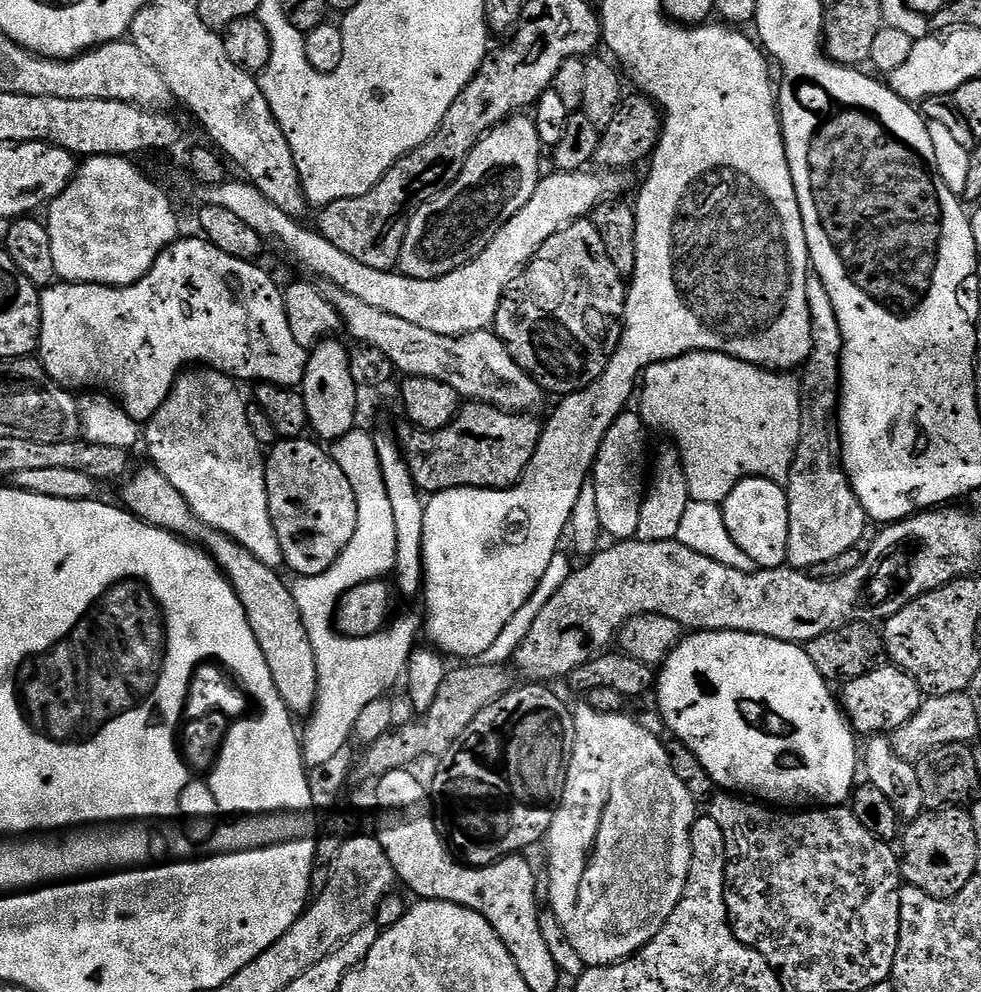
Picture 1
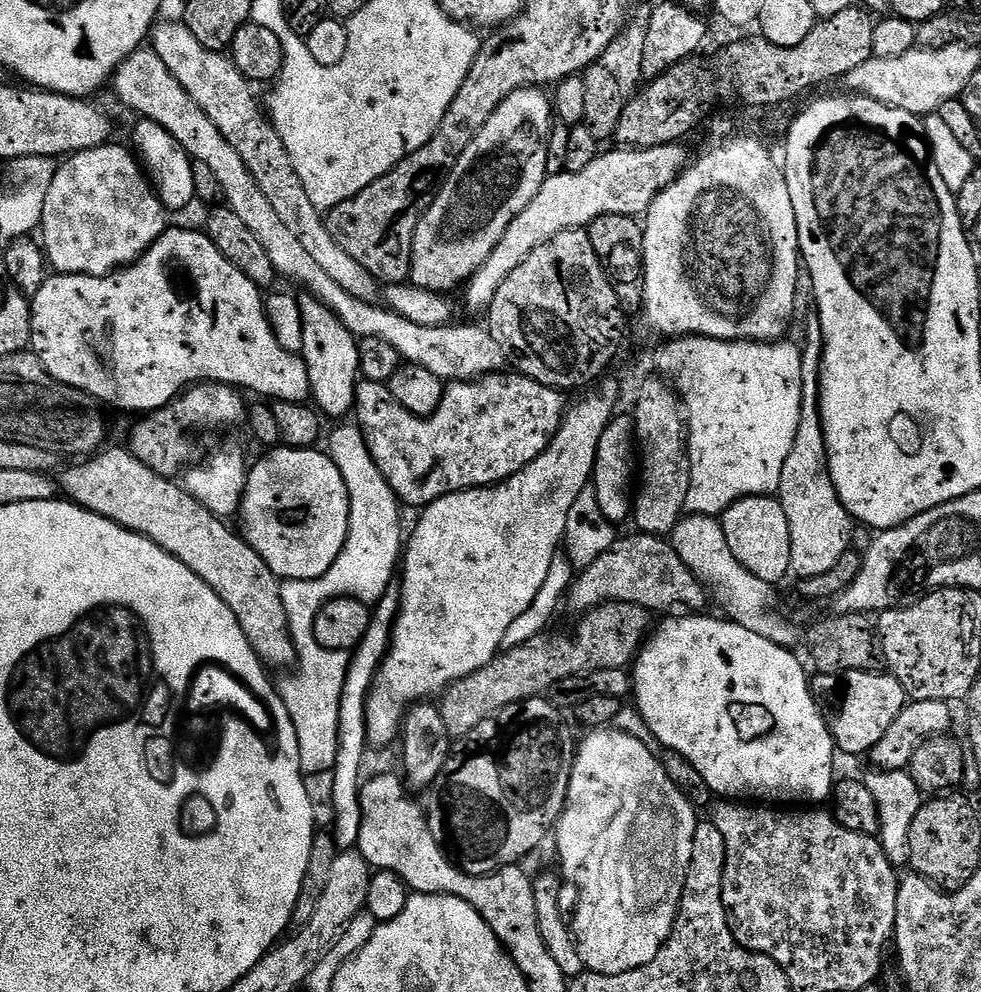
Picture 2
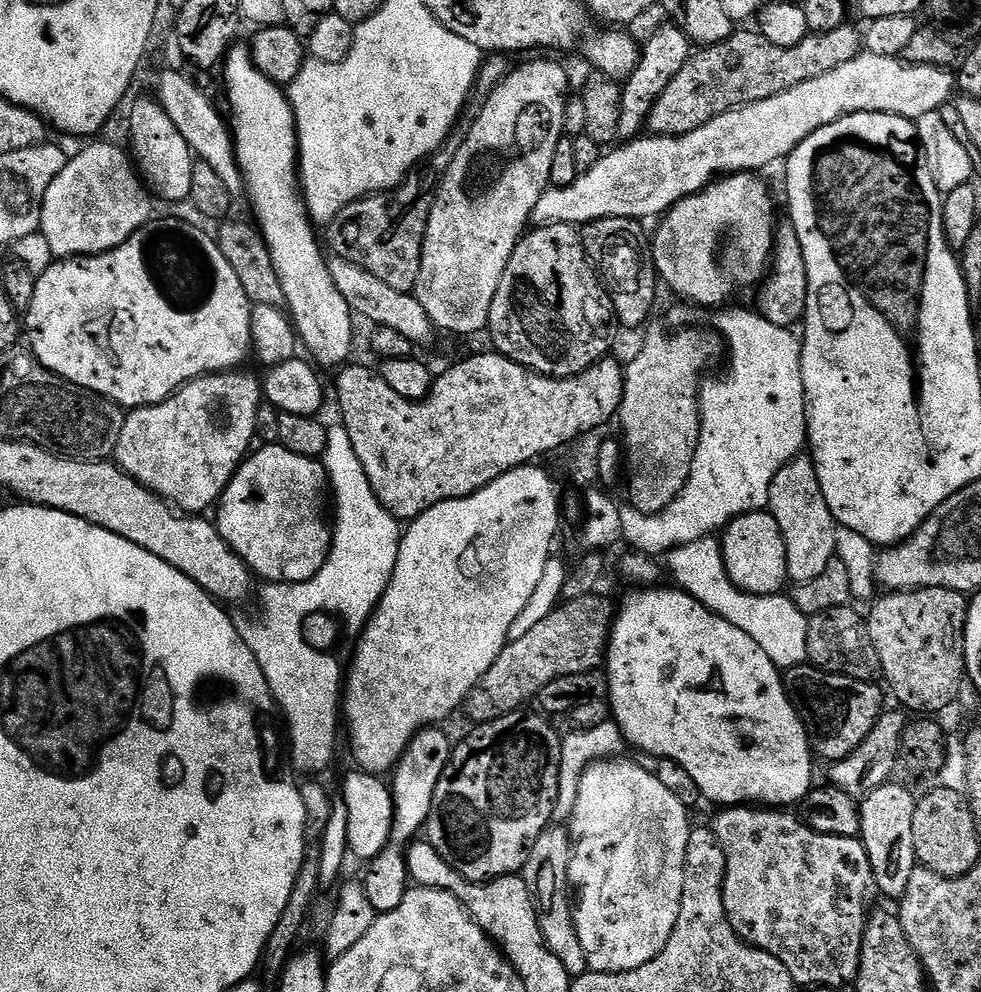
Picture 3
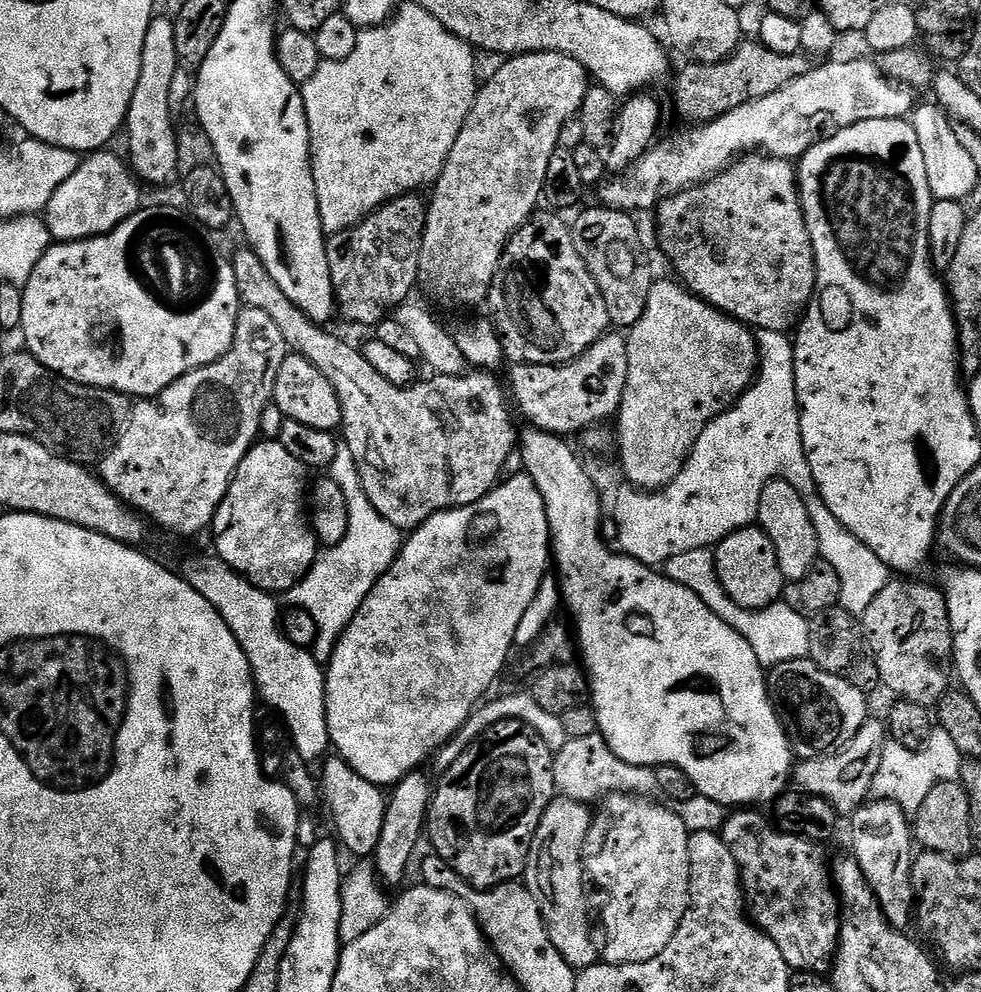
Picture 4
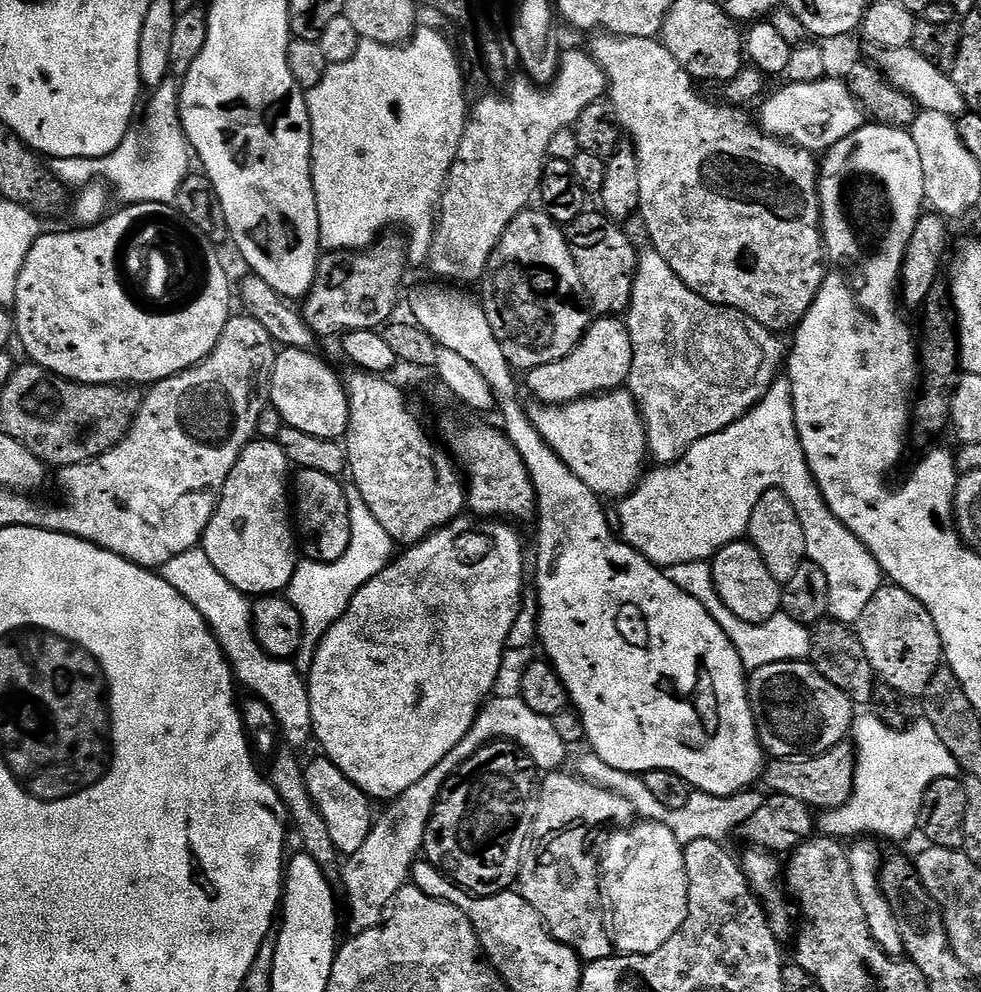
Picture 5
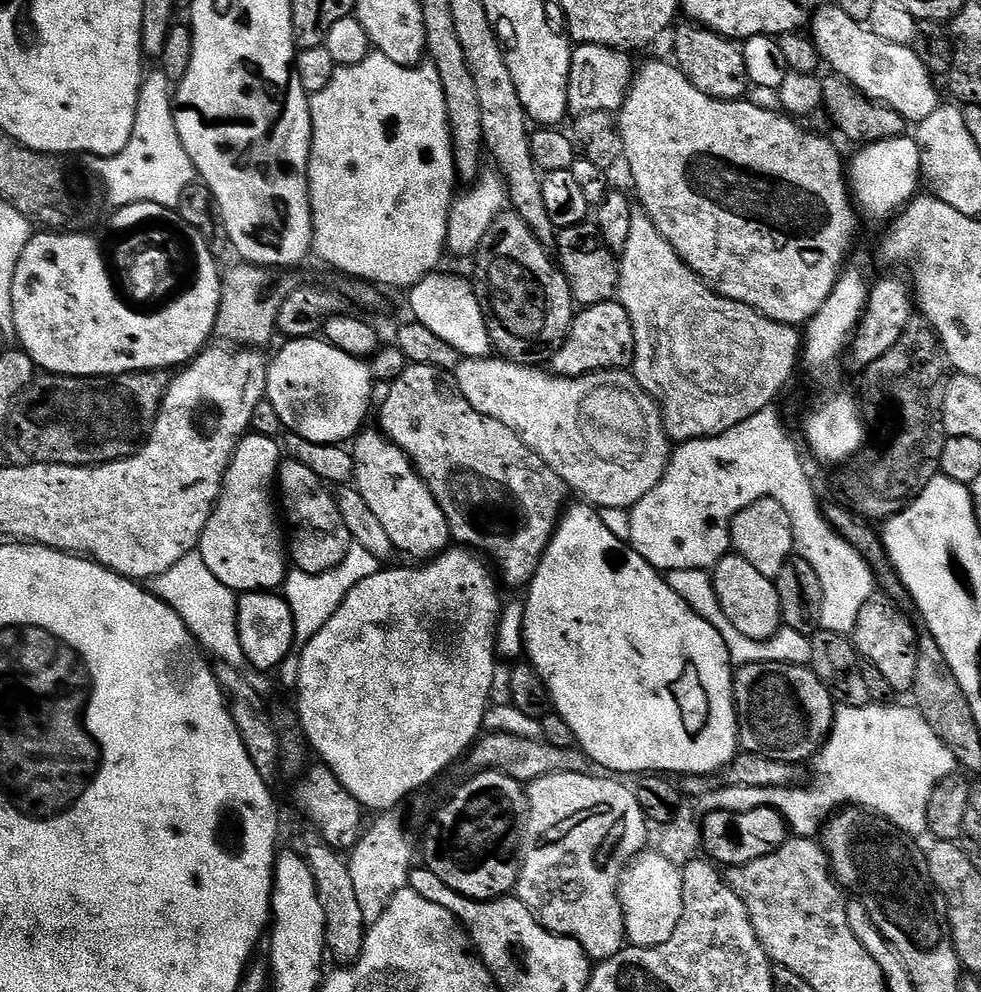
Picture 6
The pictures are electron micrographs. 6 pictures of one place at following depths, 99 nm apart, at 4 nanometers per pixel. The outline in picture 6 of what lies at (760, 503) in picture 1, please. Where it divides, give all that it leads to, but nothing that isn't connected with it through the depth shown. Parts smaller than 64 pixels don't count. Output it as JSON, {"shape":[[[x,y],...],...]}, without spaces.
{"shape":[[[735,554],[726,555],[711,569],[711,574],[718,602],[722,606],[722,614],[726,614],[730,623],[741,634],[746,634],[746,638],[768,640],[782,627],[775,580],[766,578],[766,574],[761,574],[755,566],[750,566],[746,558]]]}

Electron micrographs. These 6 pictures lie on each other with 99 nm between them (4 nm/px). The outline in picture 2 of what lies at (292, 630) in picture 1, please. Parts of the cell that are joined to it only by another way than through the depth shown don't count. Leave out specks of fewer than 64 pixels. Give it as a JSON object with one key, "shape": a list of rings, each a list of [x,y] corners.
{"shape":[[[108,446],[99,454],[73,464],[76,465],[66,469],[60,480],[58,476],[59,491],[71,503],[90,510],[126,530],[137,532],[139,536],[146,537],[162,550],[166,550],[166,554],[178,558],[182,566],[190,566],[190,570],[194,570],[194,574],[198,574],[198,578],[202,578],[202,582],[206,582],[206,586],[210,586],[210,590],[214,590],[214,594],[218,594],[218,598],[222,598],[222,602],[230,606],[230,610],[238,618],[238,626],[242,626],[242,634],[246,634],[250,646],[269,669],[288,670],[295,665],[296,652],[286,618],[286,606],[282,606],[281,581],[272,573],[270,566],[262,562],[260,555],[244,541],[243,535],[236,533],[235,536],[224,525],[227,523],[210,510],[206,510],[206,506],[195,500],[187,488],[150,470],[150,466],[138,462],[138,458],[134,458],[134,454],[127,447]]]}

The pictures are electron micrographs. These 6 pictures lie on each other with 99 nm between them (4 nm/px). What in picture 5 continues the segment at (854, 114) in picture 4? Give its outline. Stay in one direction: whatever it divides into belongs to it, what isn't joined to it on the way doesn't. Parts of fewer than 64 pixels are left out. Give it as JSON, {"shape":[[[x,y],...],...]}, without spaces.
{"shape":[[[825,78],[801,84],[788,82],[785,85],[759,105],[758,123],[768,135],[777,136],[779,140],[786,140],[807,152],[823,154],[842,142],[842,138],[850,138],[850,134],[864,127],[864,107],[857,102],[843,79]]]}

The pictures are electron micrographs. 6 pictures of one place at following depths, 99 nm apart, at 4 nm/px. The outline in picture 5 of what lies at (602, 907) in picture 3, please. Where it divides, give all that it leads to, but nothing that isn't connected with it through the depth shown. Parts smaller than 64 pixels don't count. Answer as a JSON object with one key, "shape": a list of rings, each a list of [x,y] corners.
{"shape":[[[650,820],[613,831],[607,840],[604,856],[602,852],[599,857],[600,875],[603,899],[607,907],[612,907],[610,935],[615,951],[625,956],[654,954],[686,922],[688,875],[684,845],[676,841],[666,826]]]}

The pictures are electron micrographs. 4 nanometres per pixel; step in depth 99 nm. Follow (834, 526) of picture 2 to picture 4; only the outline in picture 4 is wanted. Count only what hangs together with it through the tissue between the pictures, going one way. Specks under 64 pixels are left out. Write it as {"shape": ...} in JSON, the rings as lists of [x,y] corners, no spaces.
{"shape":[[[771,480],[760,492],[758,526],[774,542],[774,554],[778,558],[778,566],[782,570],[785,581],[791,582],[806,578],[806,574],[817,562],[820,555],[818,538],[814,530],[814,522],[810,522],[810,514],[806,510],[806,502],[794,486],[785,480]]]}

